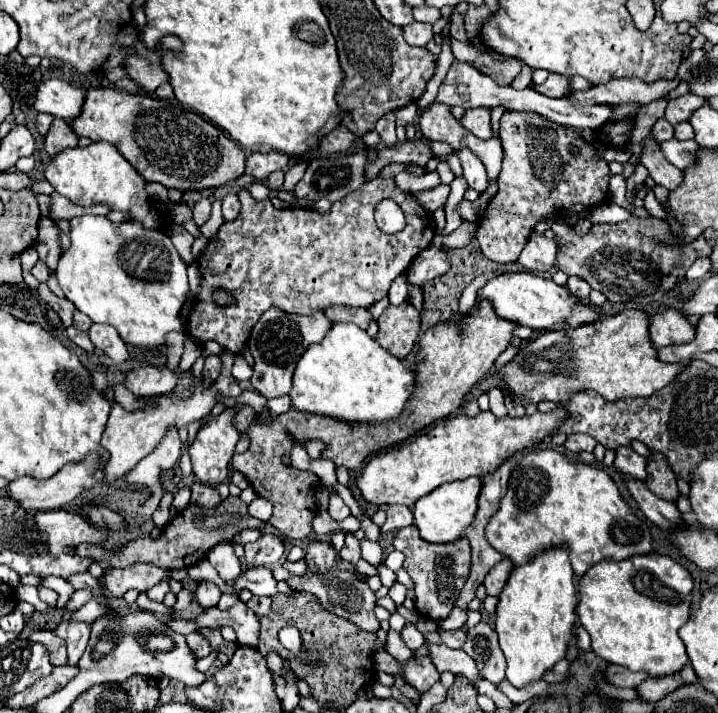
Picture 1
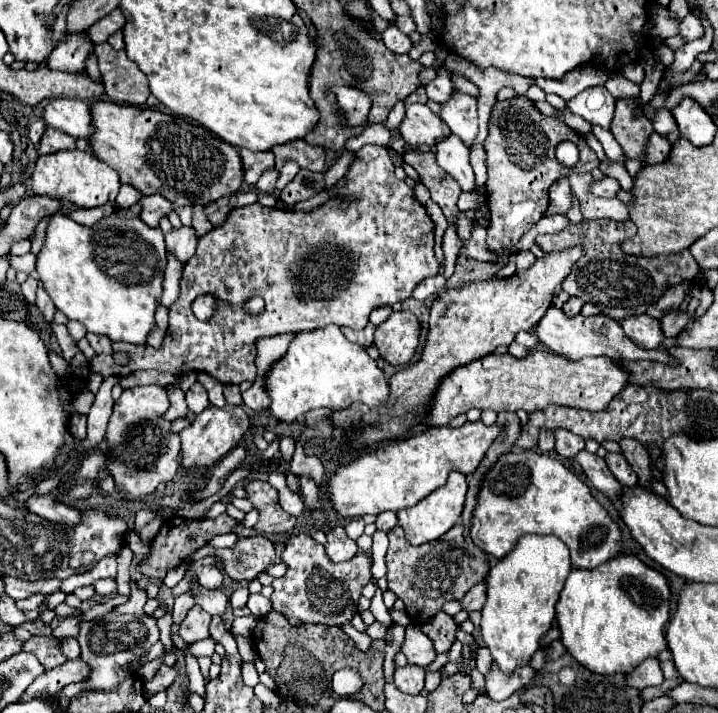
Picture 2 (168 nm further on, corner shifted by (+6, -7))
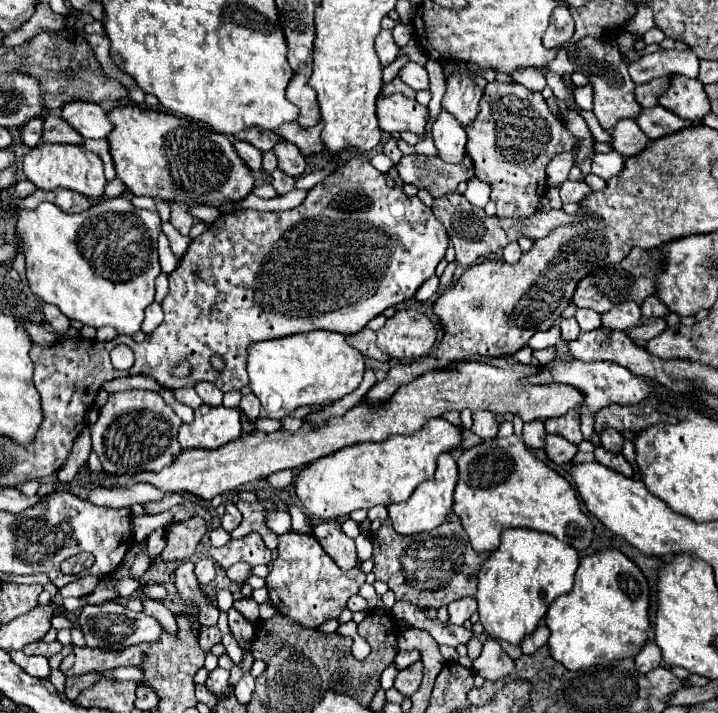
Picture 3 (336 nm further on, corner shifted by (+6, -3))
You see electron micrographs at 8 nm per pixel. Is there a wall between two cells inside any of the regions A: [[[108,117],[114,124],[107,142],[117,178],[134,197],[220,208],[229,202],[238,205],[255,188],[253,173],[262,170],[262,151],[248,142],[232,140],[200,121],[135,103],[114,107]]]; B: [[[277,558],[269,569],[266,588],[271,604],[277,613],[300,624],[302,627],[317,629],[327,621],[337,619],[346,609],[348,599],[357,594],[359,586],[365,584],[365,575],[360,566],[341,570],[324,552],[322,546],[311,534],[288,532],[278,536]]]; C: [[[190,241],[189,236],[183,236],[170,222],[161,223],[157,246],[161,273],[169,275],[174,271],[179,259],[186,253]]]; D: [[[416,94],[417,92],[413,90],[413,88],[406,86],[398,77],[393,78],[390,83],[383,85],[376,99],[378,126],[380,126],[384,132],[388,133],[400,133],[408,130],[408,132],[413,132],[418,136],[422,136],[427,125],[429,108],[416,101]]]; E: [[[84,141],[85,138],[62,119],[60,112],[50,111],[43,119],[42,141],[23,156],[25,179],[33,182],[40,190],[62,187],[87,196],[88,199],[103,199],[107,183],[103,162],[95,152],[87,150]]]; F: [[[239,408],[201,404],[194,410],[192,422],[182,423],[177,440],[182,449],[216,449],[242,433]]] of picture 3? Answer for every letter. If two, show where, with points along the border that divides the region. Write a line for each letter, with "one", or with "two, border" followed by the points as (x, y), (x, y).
A: two, border (233, 140), (233, 147), (237, 154), (253, 172)
B: one
C: two, border (161, 233), (167, 238), (171, 251), (178, 259)
D: two, border (381, 92), (384, 94), (399, 92), (414, 99)
E: two, border (42, 141), (62, 143), (82, 145)
F: one

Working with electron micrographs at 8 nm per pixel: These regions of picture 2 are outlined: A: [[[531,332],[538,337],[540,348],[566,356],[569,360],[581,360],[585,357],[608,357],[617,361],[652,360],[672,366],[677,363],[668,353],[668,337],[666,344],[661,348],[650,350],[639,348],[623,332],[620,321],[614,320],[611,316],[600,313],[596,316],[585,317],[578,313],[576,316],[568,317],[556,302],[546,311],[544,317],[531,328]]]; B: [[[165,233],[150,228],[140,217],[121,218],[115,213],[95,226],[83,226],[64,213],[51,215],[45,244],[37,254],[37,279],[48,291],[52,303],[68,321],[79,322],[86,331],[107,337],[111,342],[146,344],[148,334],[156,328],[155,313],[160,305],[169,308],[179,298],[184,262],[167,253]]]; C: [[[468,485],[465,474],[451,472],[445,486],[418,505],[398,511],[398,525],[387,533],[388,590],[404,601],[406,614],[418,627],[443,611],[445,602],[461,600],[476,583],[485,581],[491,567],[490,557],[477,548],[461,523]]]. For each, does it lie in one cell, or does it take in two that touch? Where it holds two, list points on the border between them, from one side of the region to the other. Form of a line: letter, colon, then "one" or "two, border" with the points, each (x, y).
A: one
B: two, border (168, 254), (166, 256), (162, 291), (159, 299), (161, 304)
C: two, border (460, 523), (437, 539), (419, 545), (411, 545), (398, 524)

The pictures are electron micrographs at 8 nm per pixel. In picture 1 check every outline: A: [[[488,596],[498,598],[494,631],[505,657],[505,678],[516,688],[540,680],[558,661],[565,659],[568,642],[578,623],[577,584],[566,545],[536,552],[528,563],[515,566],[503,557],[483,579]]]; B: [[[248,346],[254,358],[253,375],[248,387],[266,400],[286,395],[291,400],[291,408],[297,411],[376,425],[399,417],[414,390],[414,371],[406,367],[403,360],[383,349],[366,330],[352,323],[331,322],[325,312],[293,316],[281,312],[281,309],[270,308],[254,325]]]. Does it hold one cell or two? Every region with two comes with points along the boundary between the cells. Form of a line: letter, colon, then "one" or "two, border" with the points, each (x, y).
A: two, border (515, 566), (509, 571), (498, 597)
B: two, border (332, 322), (323, 336), (310, 344), (295, 362), (291, 387), (287, 395)

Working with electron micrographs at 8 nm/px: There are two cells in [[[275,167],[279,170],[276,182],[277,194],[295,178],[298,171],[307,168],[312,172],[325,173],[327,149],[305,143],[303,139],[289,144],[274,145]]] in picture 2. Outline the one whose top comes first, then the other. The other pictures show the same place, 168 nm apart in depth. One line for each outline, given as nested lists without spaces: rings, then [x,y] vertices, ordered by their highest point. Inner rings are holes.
[[[303,139],[294,140],[289,144],[274,145],[271,152],[275,156],[275,167],[282,170],[285,162],[293,161],[300,168],[312,172],[325,173],[327,149],[305,143]]]
[[[288,161],[284,163],[282,170],[279,170],[279,176],[276,182],[277,194],[279,194],[279,192],[295,178],[300,169],[300,166],[298,166],[296,162]]]

